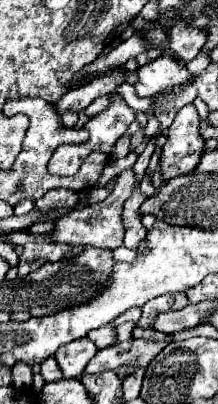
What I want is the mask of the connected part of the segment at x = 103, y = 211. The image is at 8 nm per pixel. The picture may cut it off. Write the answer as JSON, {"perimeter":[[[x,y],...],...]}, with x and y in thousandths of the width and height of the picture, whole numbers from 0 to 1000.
{"perimeter":[[[578,418],[541,433],[514,478],[468,502],[450,502],[450,507],[431,502],[431,507],[321,522],[312,532],[294,532],[284,542],[257,547],[257,567],[248,567],[248,577],[229,577],[229,587],[248,597],[294,597],[303,606],[413,606],[413,611],[523,621],[532,611],[560,606],[560,592],[569,592],[560,502],[596,488],[606,468],[615,468],[615,428],[606,428],[606,418]]]}

